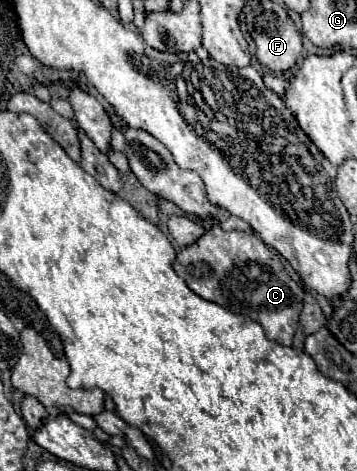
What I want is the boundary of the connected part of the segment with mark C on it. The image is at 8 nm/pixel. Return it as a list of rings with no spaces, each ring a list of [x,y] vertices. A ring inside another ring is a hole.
[[[213,225],[201,239],[177,253],[173,269],[199,297],[217,303],[231,313],[259,321],[267,339],[279,345],[291,345],[303,309],[305,291],[301,283],[291,279],[285,271],[281,255],[257,235],[223,231],[219,225]]]

